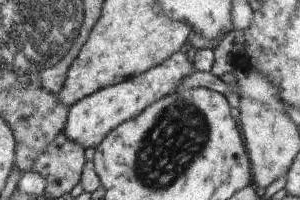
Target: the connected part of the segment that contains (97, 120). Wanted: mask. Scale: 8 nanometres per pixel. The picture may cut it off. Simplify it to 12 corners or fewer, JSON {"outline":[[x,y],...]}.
{"outline":[[186,49],[68,107],[85,150],[193,72]]}

